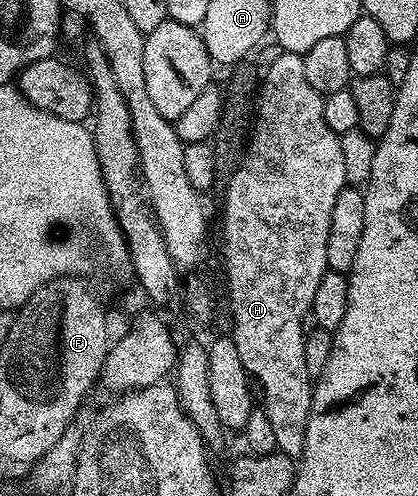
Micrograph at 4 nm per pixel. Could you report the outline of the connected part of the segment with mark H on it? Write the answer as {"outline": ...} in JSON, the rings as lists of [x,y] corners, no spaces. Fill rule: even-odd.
{"outline":[[[281,52],[270,62],[269,69],[263,72],[263,79],[259,84],[259,95],[255,101],[253,131],[249,138],[249,147],[245,149],[245,159],[241,161],[235,174],[223,188],[223,192],[225,192],[225,221],[221,224],[221,232],[225,235],[225,288],[229,291],[229,312],[233,315],[231,335],[239,350],[239,358],[243,358],[245,371],[255,381],[260,399],[261,396],[265,399],[263,407],[271,422],[271,431],[275,434],[277,451],[294,458],[299,458],[305,449],[307,418],[311,414],[311,406],[313,405],[314,381],[309,379],[307,361],[303,359],[303,346],[307,331],[305,320],[307,324],[307,317],[315,302],[315,290],[318,289],[319,282],[323,282],[323,274],[329,271],[327,238],[331,234],[331,210],[335,210],[335,198],[339,198],[339,194],[347,187],[341,137],[335,130],[331,130],[331,126],[327,126],[327,118],[323,118],[325,97],[315,90],[315,86],[311,86],[311,82],[307,82],[307,74],[303,70],[304,61],[304,55],[300,52]]]}

